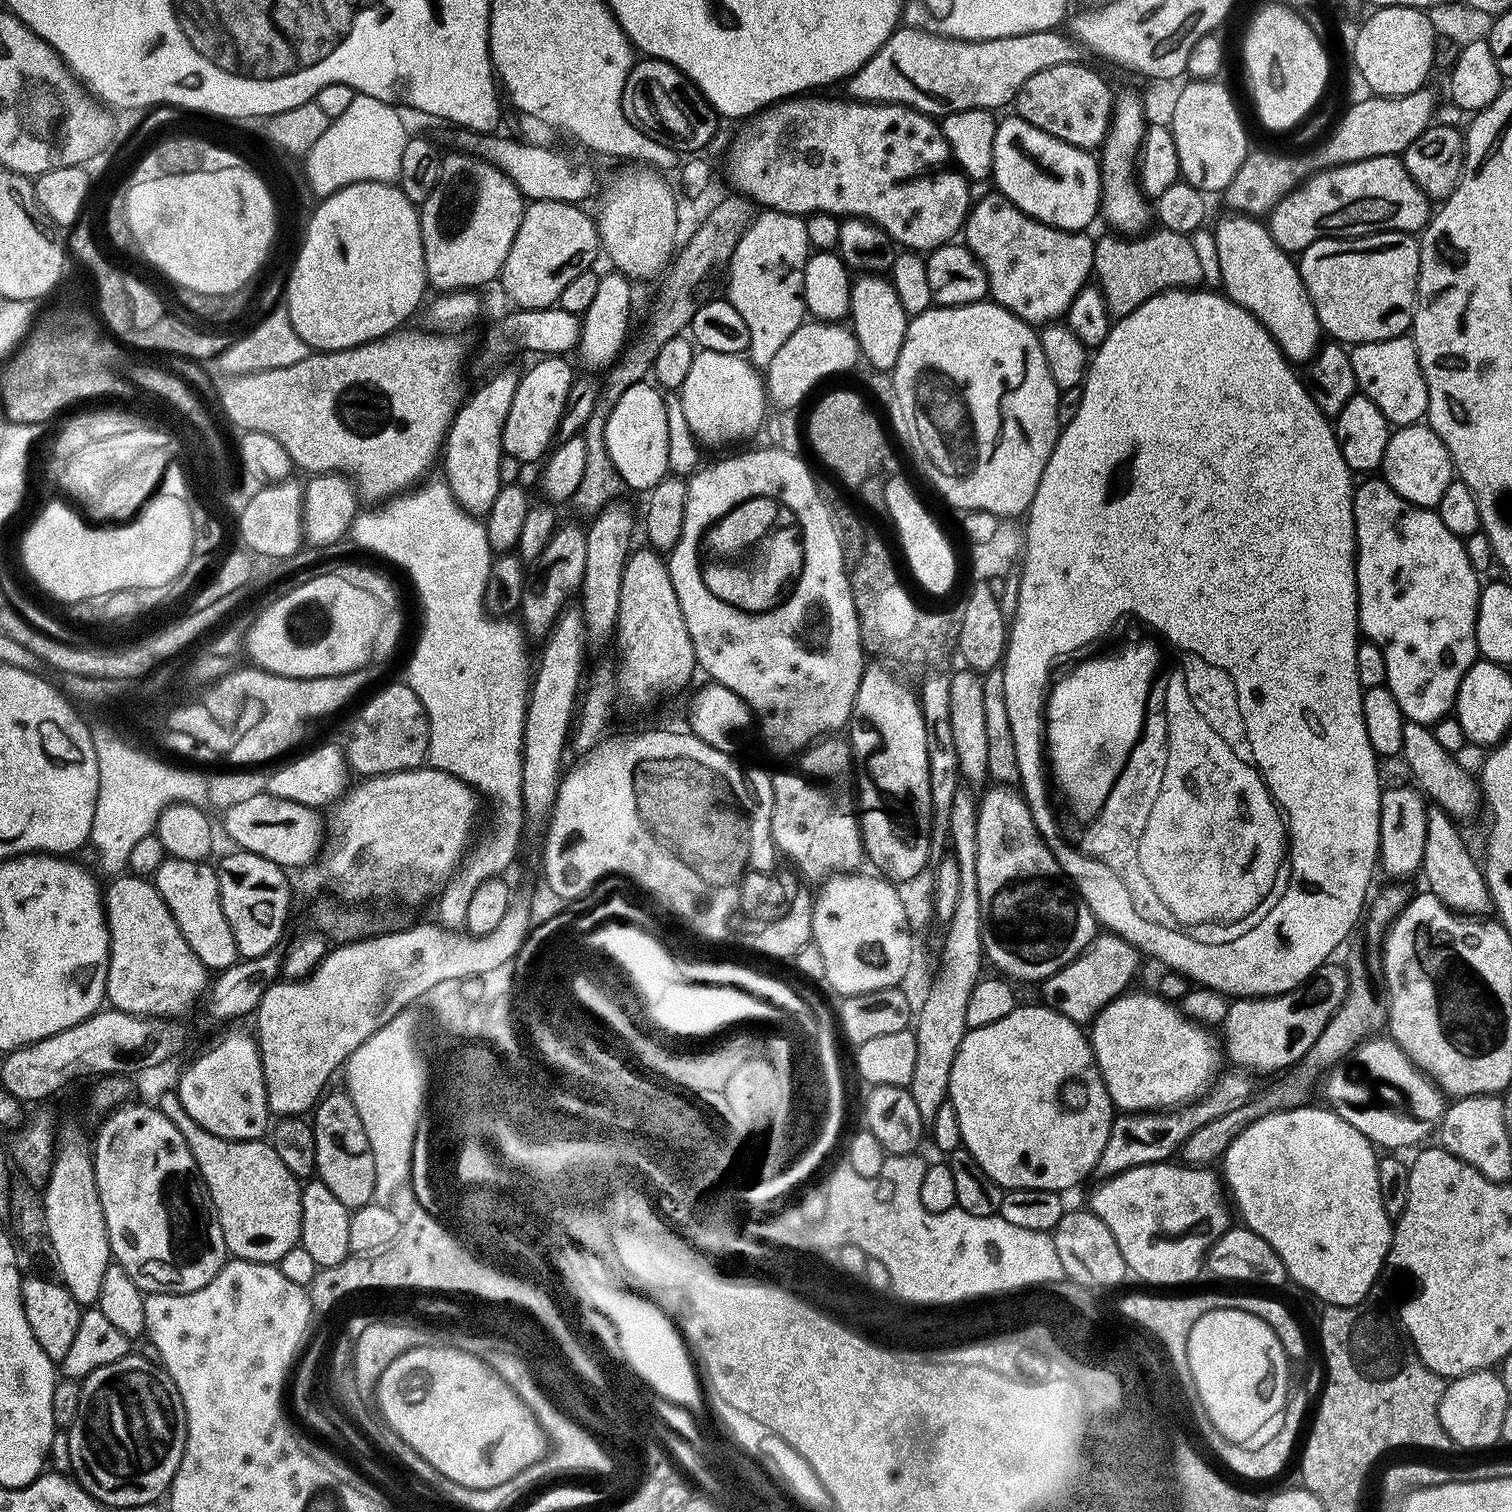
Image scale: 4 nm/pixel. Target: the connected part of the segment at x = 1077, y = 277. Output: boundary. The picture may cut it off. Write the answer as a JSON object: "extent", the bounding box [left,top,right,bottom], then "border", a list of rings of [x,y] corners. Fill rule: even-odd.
{"extent":[962,191,1094,326],"border":[[[989,191],[989,196],[984,196],[980,201],[971,205],[967,220],[964,221],[962,229],[962,243],[965,248],[971,250],[974,258],[978,258],[978,262],[986,270],[986,278],[988,279],[988,296],[995,303],[1001,304],[1006,310],[1013,312],[1022,322],[1033,326],[1043,326],[1059,321],[1061,318],[1067,317],[1068,308],[1071,303],[1078,298],[1078,294],[1089,283],[1090,277],[1093,275],[1092,267],[1094,266],[1094,240],[1088,237],[1087,231],[1083,232],[1067,232],[1061,228],[1055,228],[1049,224],[1038,222],[1034,218],[1030,218],[1022,210],[1018,210],[1018,206],[1014,206],[1008,199],[1001,196],[999,192]]]}

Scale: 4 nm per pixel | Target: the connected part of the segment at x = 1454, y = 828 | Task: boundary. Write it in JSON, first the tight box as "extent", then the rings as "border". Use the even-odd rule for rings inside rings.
{"extent":[1422,807,1492,918],"border":[[[1429,807],[1426,818],[1426,850],[1422,865],[1422,877],[1427,891],[1433,892],[1441,902],[1454,912],[1477,918],[1485,915],[1484,911],[1492,908],[1492,896],[1488,892],[1488,883],[1484,880],[1481,865],[1472,857],[1464,836],[1460,833],[1461,825],[1451,816],[1447,816],[1438,807]]]}

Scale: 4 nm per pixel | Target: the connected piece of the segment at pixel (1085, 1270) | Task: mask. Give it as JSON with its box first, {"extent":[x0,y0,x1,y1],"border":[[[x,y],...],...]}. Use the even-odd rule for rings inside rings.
{"extent":[1051,1211,1129,1288],"border":[[[1065,1211],[1058,1226],[1051,1233],[1054,1246],[1058,1250],[1058,1258],[1072,1280],[1082,1286],[1095,1286],[1097,1288],[1115,1288],[1125,1283],[1124,1276],[1129,1275],[1126,1262],[1122,1258],[1122,1250],[1118,1250],[1118,1242],[1114,1242],[1114,1234],[1092,1211],[1084,1212]]]}

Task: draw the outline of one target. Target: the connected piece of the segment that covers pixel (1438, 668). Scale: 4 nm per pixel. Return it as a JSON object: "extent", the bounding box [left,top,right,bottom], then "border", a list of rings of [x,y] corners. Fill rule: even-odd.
{"extent":[1354,478,1481,725],"border":[[[1368,478],[1364,485],[1355,489],[1354,526],[1356,527],[1356,610],[1358,628],[1367,639],[1380,646],[1382,658],[1386,658],[1386,686],[1394,694],[1405,720],[1413,720],[1419,724],[1433,725],[1443,716],[1449,715],[1456,707],[1458,686],[1462,686],[1462,678],[1466,670],[1476,663],[1478,649],[1476,646],[1476,607],[1480,605],[1481,577],[1471,565],[1467,557],[1465,541],[1459,536],[1450,534],[1446,526],[1442,526],[1439,511],[1431,508],[1419,508],[1417,504],[1409,504],[1401,498],[1383,478]]]}

